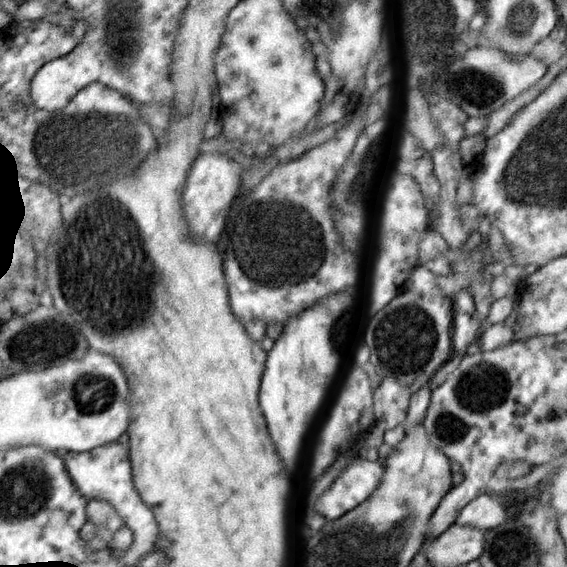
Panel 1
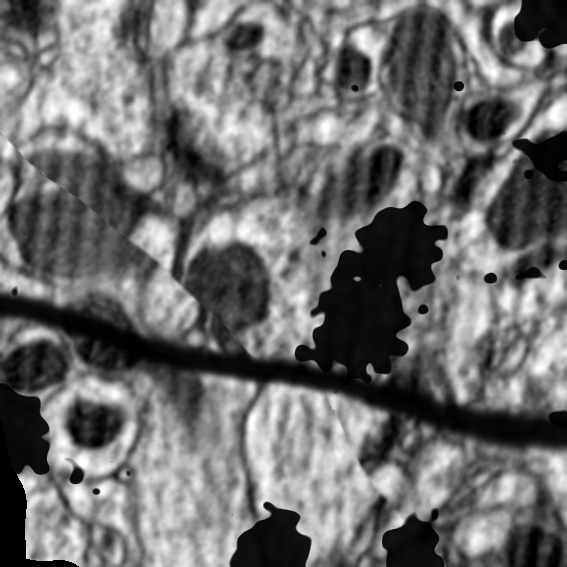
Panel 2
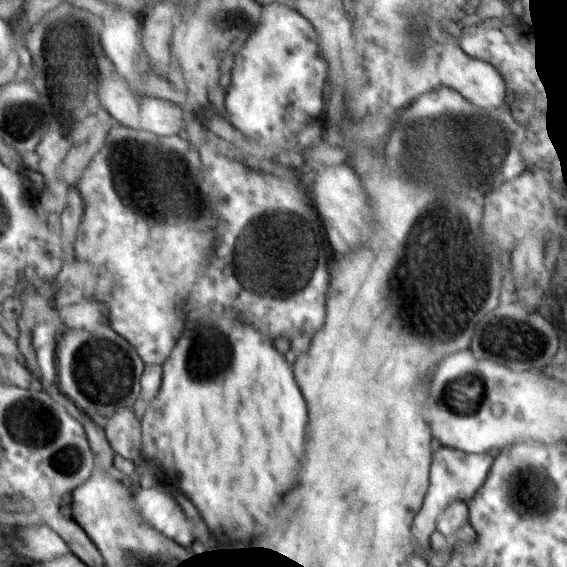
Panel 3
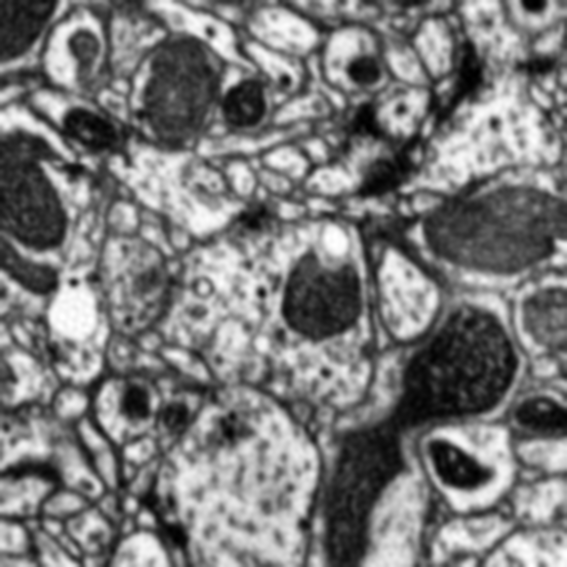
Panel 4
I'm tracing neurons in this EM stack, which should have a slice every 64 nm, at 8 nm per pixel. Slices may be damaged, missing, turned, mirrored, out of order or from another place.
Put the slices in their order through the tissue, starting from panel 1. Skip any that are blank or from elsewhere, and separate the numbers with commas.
1, 3, 2, 4

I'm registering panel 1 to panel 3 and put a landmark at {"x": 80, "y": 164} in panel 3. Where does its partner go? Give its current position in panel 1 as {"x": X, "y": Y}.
{"x": 414, "y": 131}

